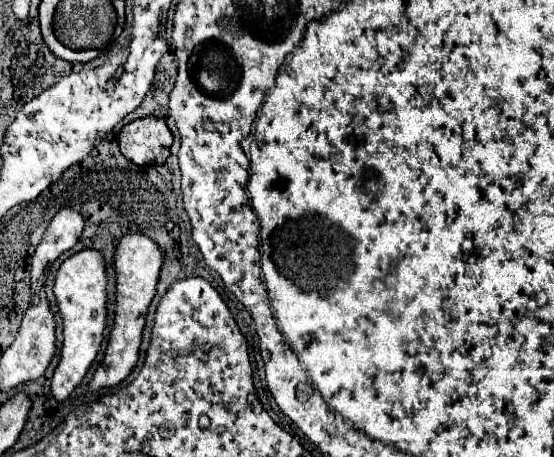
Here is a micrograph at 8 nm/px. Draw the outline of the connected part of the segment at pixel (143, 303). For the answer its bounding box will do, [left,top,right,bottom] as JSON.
[89,233,165,391]

